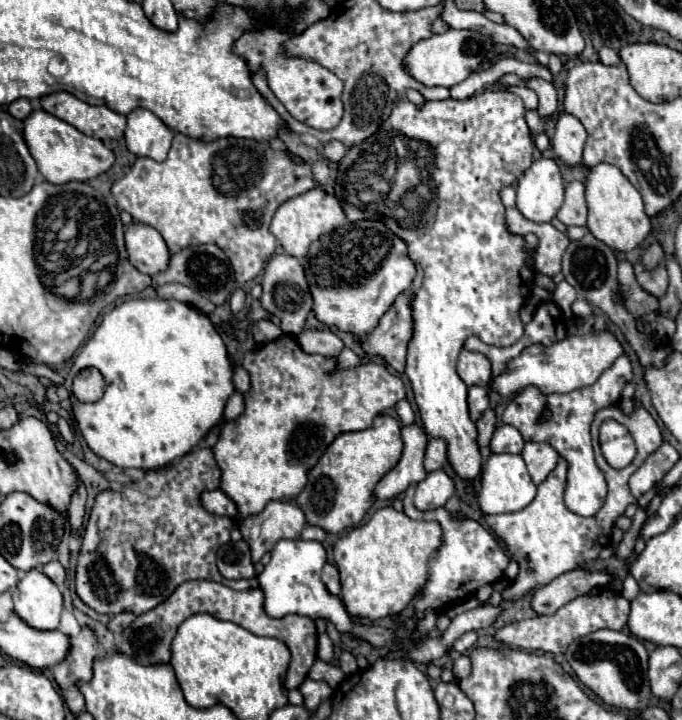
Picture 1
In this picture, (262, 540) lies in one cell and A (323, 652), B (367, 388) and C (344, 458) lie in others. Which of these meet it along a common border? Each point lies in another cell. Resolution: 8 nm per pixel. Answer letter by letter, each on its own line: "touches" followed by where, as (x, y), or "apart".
A: apart
B: touches (265, 505)
C: touches (301, 510)

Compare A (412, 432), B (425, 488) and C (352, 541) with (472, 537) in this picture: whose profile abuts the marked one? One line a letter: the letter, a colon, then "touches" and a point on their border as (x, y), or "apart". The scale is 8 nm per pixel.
A: touches (406, 489)
B: touches (421, 509)
C: touches (434, 550)

